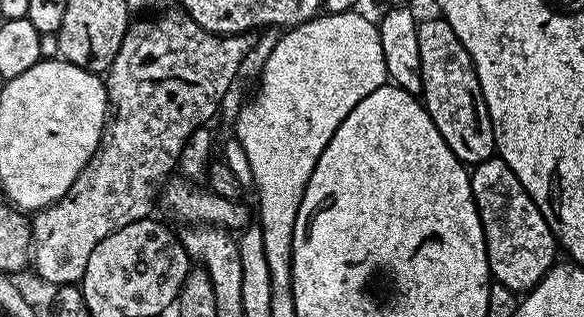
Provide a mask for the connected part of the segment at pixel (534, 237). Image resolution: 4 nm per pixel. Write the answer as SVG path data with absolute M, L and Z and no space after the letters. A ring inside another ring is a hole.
M499 157L475 164L471 168L470 178L472 196L484 226L491 274L497 280L506 281L513 289L535 287L554 265L558 252L556 237L542 217L538 205L534 205L510 165L506 165Z

